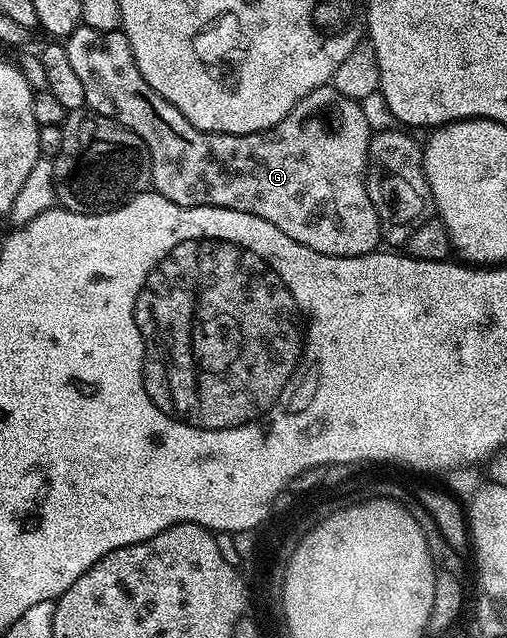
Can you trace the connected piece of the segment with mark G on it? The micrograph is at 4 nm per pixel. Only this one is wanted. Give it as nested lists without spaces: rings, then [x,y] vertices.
[[[80,24],[77,30],[72,33],[64,42],[67,51],[67,59],[71,59],[71,68],[75,75],[79,75],[79,80],[83,82],[83,95],[85,104],[92,112],[109,117],[113,121],[118,121],[123,127],[127,127],[139,139],[143,139],[149,148],[151,163],[153,164],[153,183],[152,188],[156,192],[162,193],[171,203],[182,205],[183,207],[199,207],[200,205],[210,205],[220,209],[234,209],[255,215],[259,219],[267,219],[267,223],[275,223],[283,235],[291,235],[295,243],[303,243],[303,247],[311,247],[311,251],[319,251],[323,255],[332,257],[362,257],[374,252],[382,244],[381,224],[377,218],[375,207],[369,198],[369,186],[367,184],[367,170],[371,164],[369,147],[371,144],[371,132],[369,133],[369,121],[365,118],[365,113],[358,102],[350,97],[345,97],[338,89],[333,88],[332,84],[320,85],[317,89],[312,89],[302,101],[292,109],[289,114],[275,127],[264,129],[258,133],[248,133],[247,135],[235,135],[234,133],[204,133],[199,127],[192,123],[181,114],[171,103],[167,103],[158,95],[155,90],[143,79],[139,67],[135,63],[135,55],[131,51],[131,43],[126,39],[121,29],[115,31],[95,31],[91,27]]]

